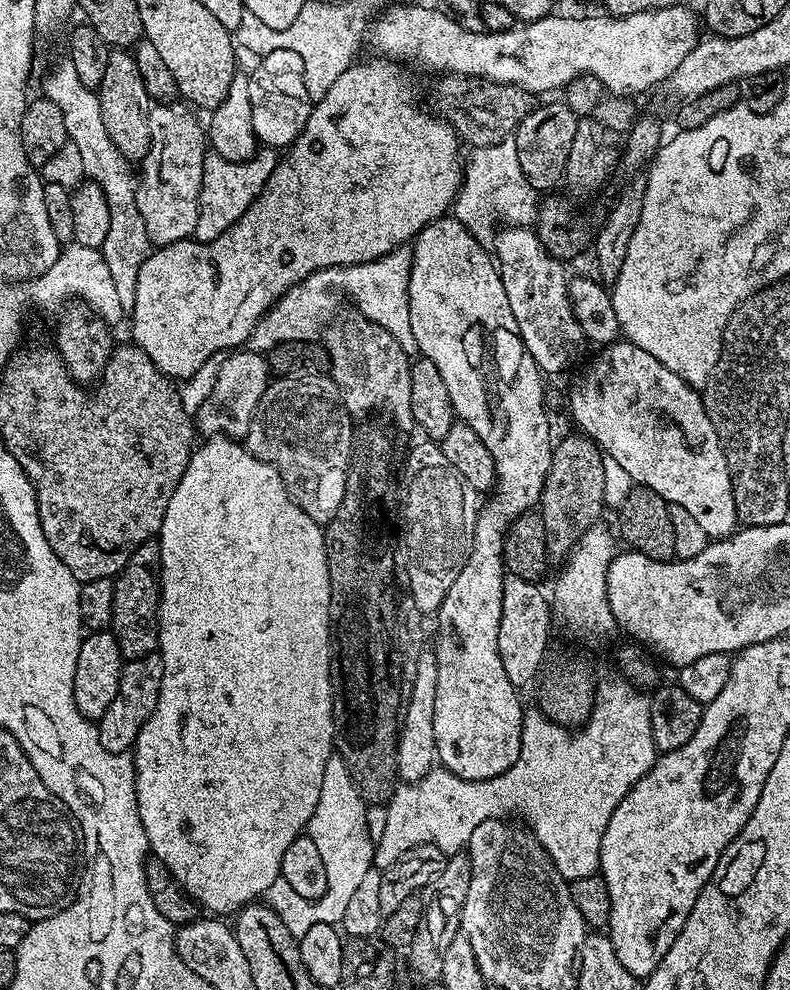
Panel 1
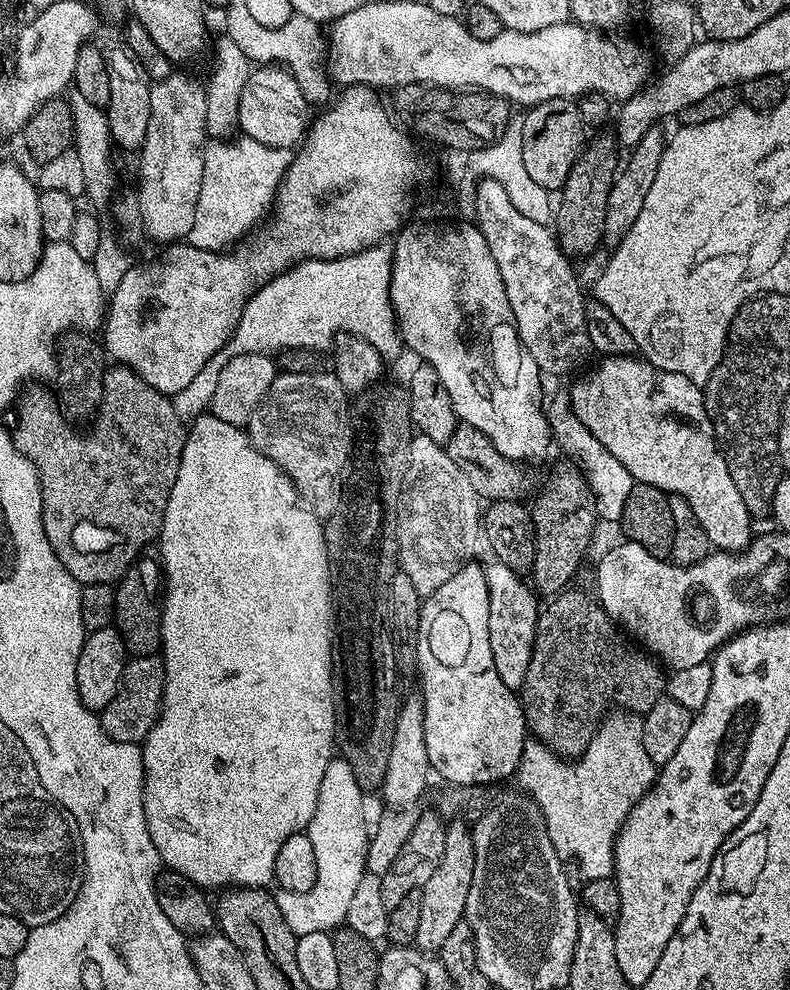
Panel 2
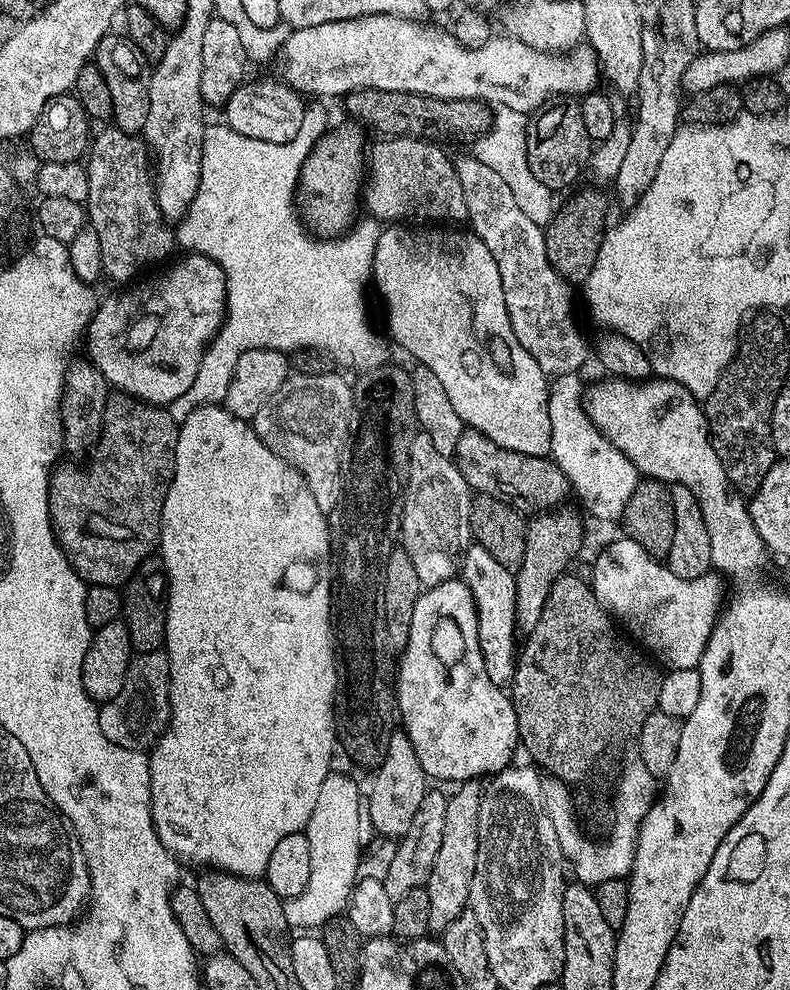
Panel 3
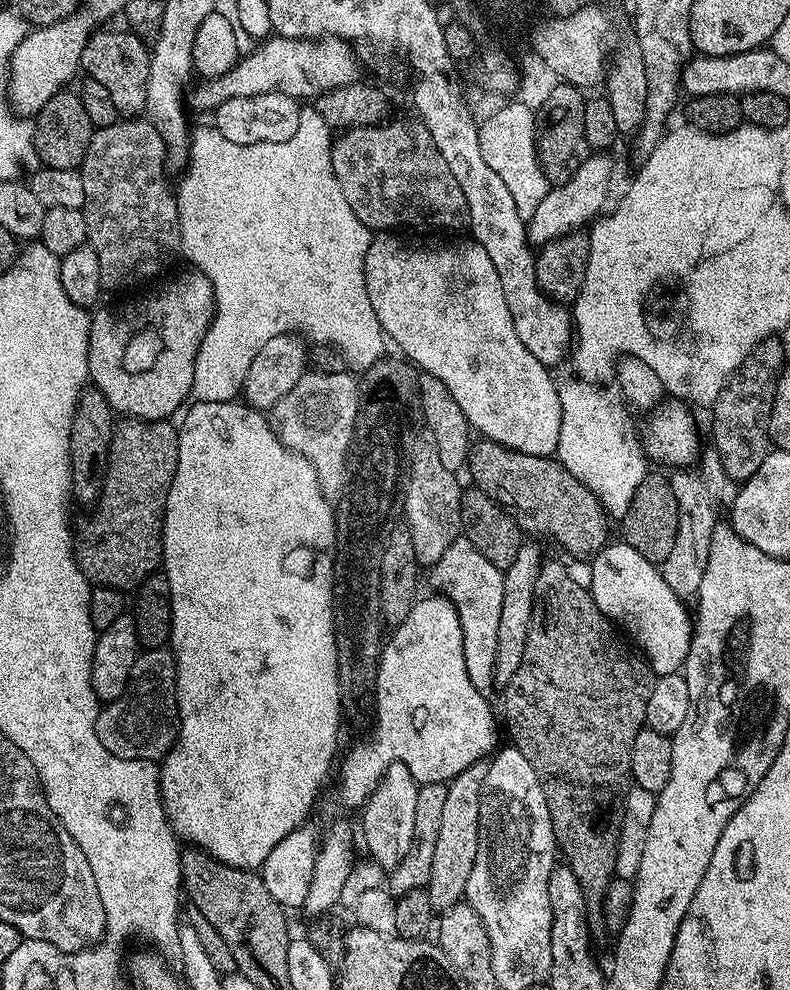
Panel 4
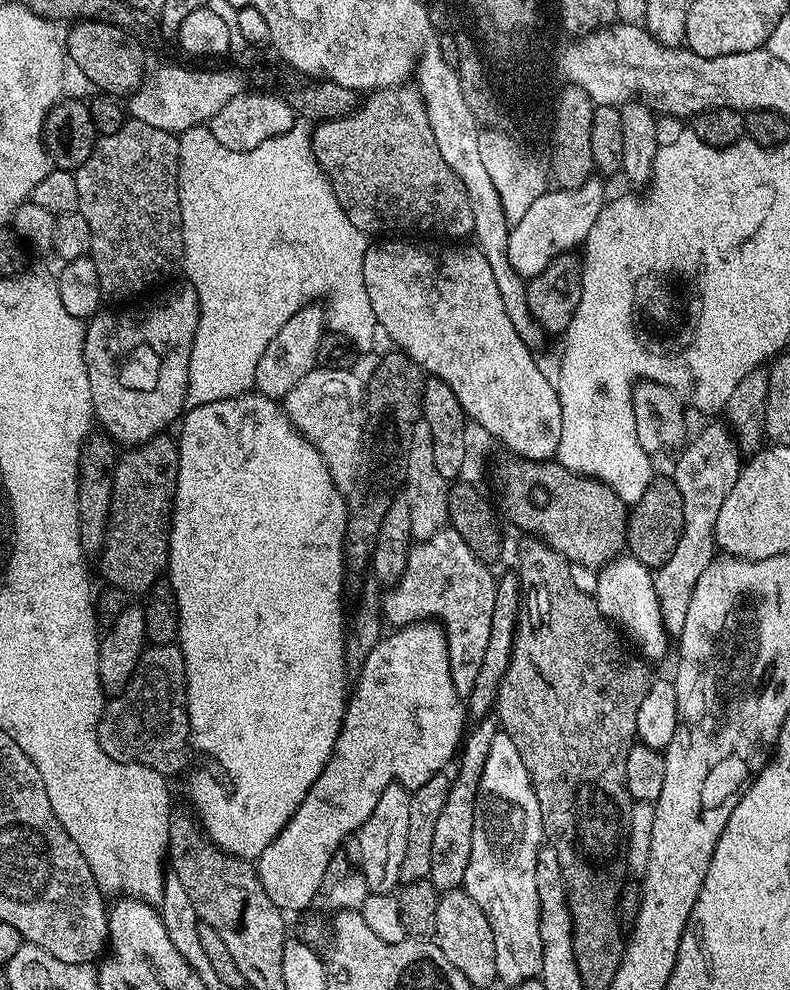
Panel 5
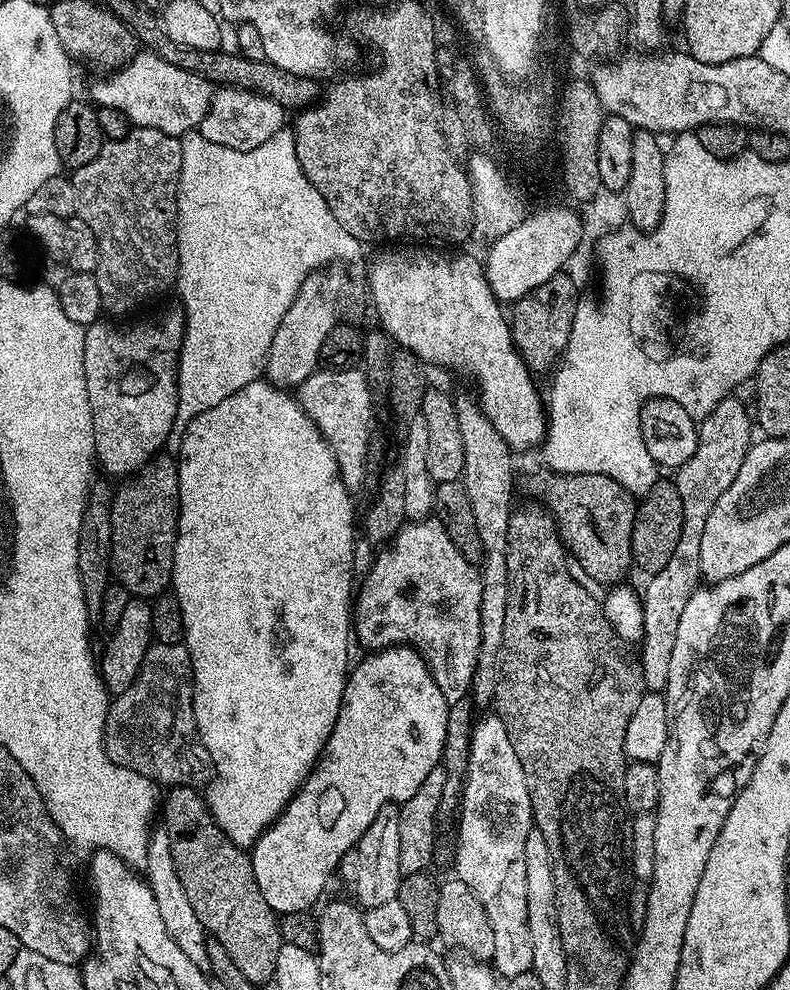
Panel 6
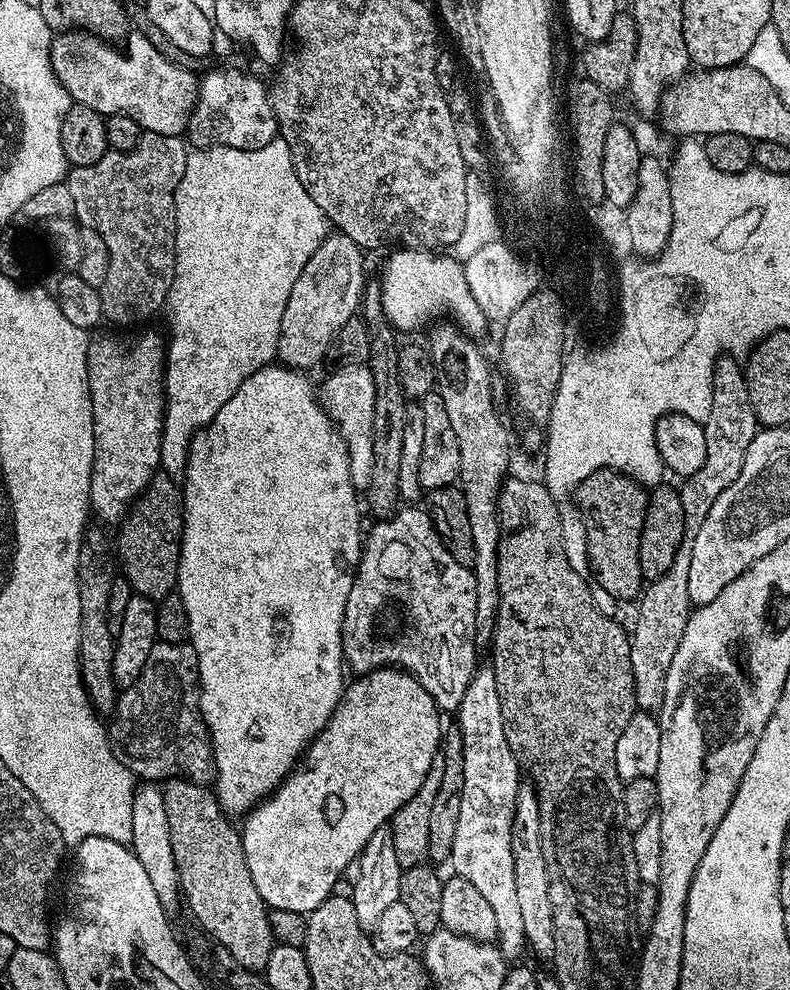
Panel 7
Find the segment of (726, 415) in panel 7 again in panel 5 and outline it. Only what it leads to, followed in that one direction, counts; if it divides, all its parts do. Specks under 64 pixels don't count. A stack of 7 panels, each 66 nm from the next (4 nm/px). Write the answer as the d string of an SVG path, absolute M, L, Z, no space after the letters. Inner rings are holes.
M727 423L708 424L694 436L683 445L681 456L676 460L676 469L670 472L671 479L678 486L678 494L682 494L682 538L678 538L674 554L670 554L664 565L654 572L660 616L664 619L665 633L672 638L679 637L682 626L686 626L686 610L690 610L694 586L698 586L698 578L702 578L706 566L710 566L717 555L718 510L722 510L726 494L730 494L734 482L738 482L742 467L740 447L736 445L736 437Z

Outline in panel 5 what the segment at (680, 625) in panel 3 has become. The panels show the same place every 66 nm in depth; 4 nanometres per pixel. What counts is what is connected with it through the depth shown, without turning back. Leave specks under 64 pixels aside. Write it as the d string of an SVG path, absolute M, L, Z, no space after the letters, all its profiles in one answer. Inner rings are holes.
M621 554L599 569L597 576L600 577L596 580L594 595L598 610L602 610L606 619L622 629L623 635L635 645L645 661L662 659L668 652L670 640L664 630L664 619L660 616L653 573L630 554Z

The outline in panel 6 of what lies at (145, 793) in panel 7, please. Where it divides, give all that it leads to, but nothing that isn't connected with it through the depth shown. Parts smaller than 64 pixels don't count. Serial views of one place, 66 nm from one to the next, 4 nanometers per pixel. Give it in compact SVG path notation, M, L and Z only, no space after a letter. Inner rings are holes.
M162 826L157 827L149 835L147 841L148 853L144 859L143 869L146 871L150 890L154 894L154 902L158 902L158 911L160 911L162 923L165 924L170 938L174 938L174 942L178 942L182 954L186 954L186 958L190 958L190 962L194 962L198 967L207 969L206 942L209 937L204 931L202 922L198 922L198 914L194 914L194 906L190 906L186 890L182 887L182 882L178 878L178 870L174 867L174 854L172 853L172 843L168 837L168 832Z

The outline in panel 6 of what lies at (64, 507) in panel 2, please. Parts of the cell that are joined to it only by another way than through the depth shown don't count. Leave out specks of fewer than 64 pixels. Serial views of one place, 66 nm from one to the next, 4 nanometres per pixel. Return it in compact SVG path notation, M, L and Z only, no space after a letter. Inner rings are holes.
M157 454L135 473L125 479L112 497L112 554L110 572L115 583L121 584L136 598L155 598L169 591L174 566L174 542L180 517L180 491L178 490L178 464L165 454Z

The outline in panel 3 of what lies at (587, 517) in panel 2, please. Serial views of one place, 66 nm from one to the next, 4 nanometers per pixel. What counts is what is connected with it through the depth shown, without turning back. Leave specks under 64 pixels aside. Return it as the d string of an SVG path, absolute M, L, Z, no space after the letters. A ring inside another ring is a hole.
M567 508L555 509L547 514L535 515L528 523L526 549L522 566L515 569L516 577L516 627L521 633L532 632L541 617L550 586L569 568L584 542L581 518Z

